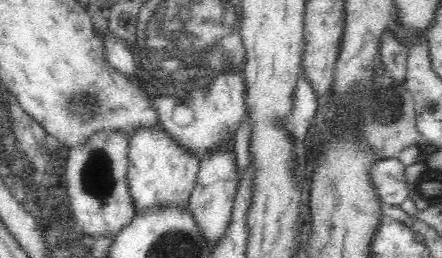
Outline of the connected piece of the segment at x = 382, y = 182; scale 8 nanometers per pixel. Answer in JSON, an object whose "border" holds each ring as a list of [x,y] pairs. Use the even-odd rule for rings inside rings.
{"border":[[[378,158],[370,170],[370,180],[375,185],[375,190],[381,203],[390,206],[399,206],[410,195],[412,185],[405,179],[406,166],[398,158]]]}

